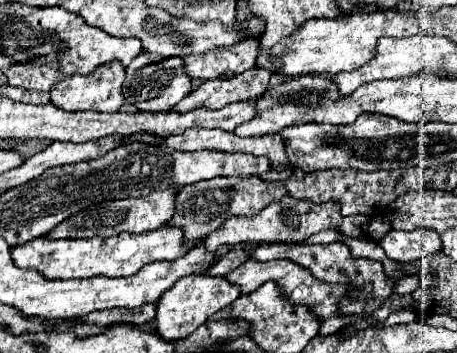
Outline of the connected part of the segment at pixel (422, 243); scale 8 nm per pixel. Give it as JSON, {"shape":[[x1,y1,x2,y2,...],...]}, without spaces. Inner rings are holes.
{"shape":[[415,229,415,231,391,231,383,241,381,247,391,261,397,263,411,263,425,259,429,255,441,253,441,237,431,229]]}

